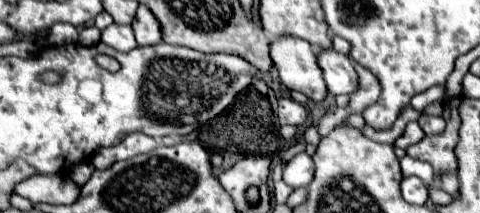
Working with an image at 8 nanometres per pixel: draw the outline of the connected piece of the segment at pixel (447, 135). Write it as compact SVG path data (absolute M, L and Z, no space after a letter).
M447 122L445 130L441 134L425 136L421 142L407 148L407 154L411 158L429 162L433 166L435 178L433 184L439 182L439 176L443 172L455 172L457 170L457 156L455 146L459 142L459 134L455 132L455 122Z

